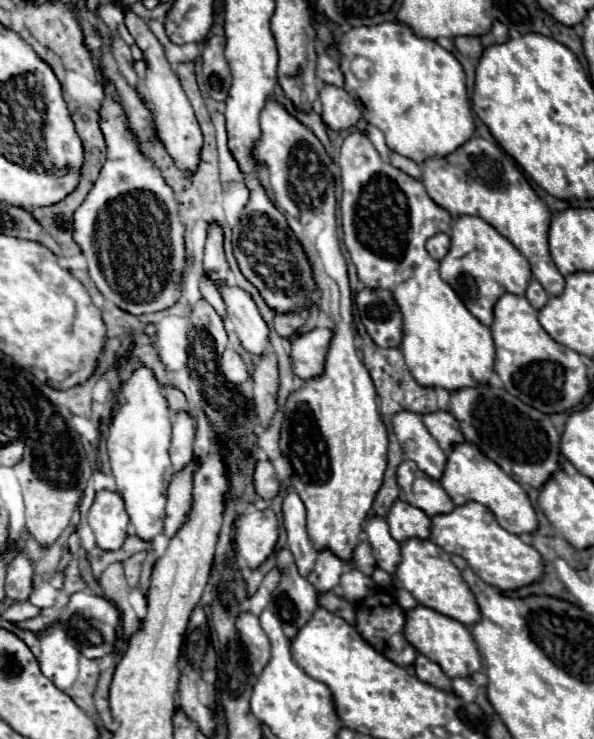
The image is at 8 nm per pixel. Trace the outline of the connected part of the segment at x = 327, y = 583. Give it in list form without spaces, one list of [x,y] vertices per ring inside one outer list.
[[[321,549],[317,553],[315,569],[307,575],[307,579],[313,583],[313,587],[319,593],[325,593],[325,591],[331,591],[333,587],[337,587],[339,577],[352,568],[350,563],[341,560],[335,553],[331,553],[329,549]]]

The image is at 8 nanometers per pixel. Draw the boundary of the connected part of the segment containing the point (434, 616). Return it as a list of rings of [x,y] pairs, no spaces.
[[[417,605],[405,613],[405,639],[417,649],[417,653],[439,663],[447,677],[467,677],[481,671],[481,653],[467,625],[447,615],[441,615],[425,605]]]

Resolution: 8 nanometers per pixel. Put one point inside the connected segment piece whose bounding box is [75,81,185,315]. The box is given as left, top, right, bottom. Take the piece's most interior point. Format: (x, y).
(128, 227)

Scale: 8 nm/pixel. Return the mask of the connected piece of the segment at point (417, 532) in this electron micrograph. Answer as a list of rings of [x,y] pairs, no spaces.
[[[397,499],[387,515],[389,523],[389,533],[395,541],[403,543],[407,537],[429,537],[429,525],[427,525],[427,515],[419,509],[409,505],[407,501]]]

